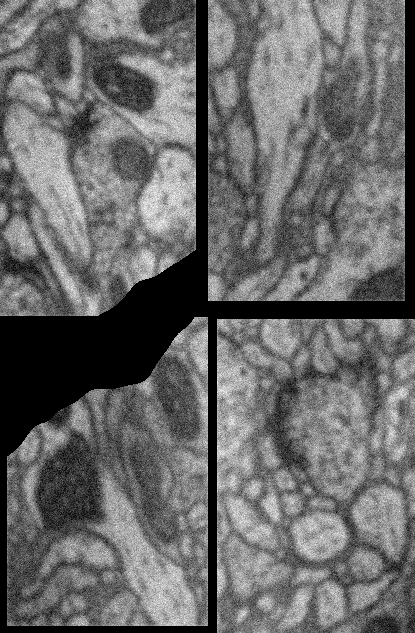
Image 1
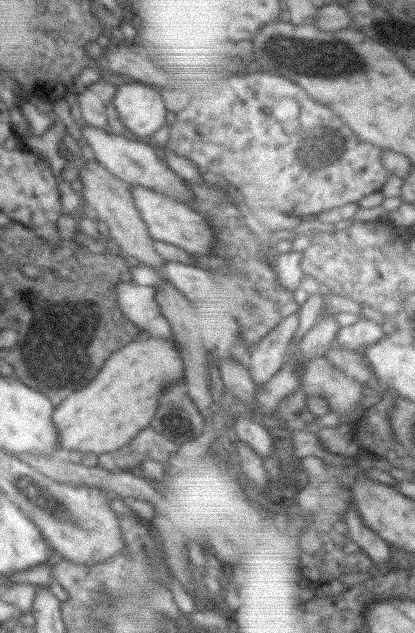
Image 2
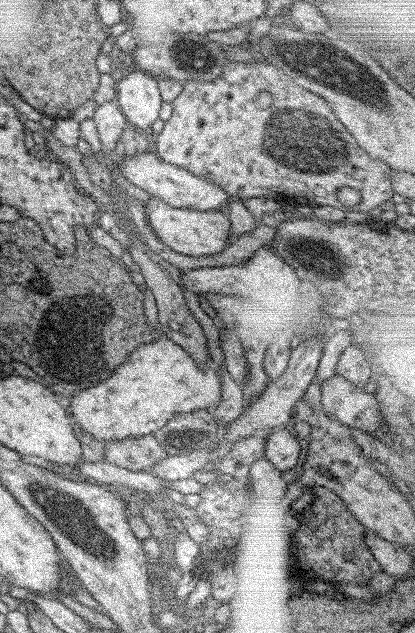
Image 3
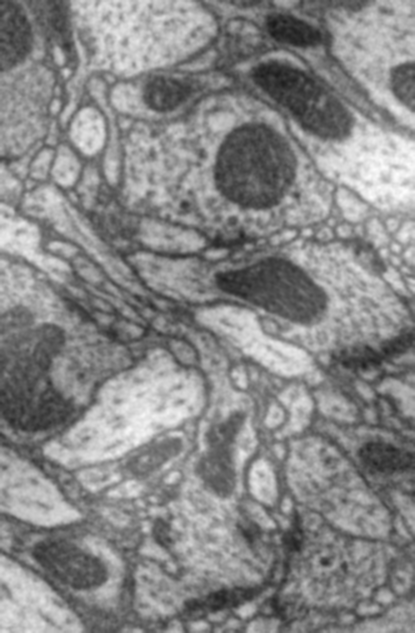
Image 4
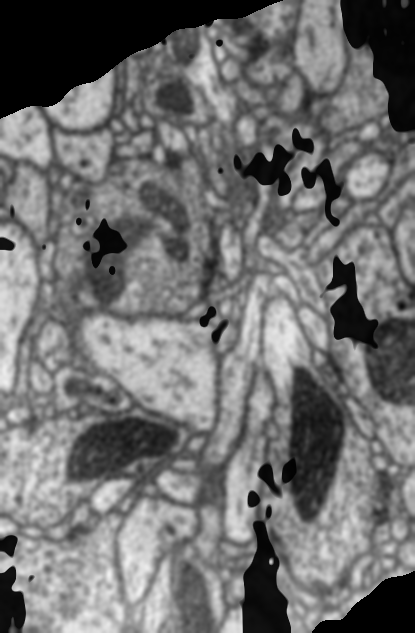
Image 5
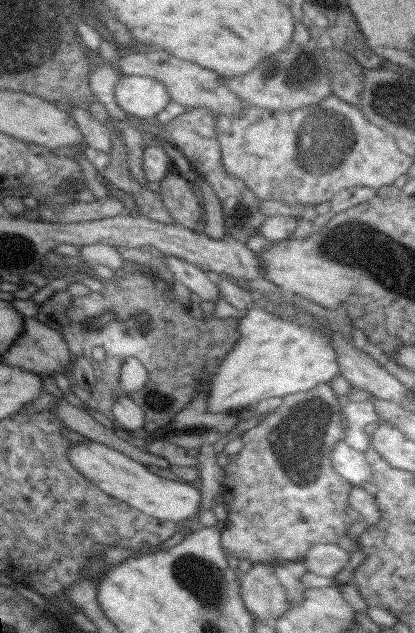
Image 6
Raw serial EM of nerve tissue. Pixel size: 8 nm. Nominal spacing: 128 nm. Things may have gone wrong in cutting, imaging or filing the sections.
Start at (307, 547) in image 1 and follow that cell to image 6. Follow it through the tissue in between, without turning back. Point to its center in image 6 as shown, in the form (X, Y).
(141, 96)

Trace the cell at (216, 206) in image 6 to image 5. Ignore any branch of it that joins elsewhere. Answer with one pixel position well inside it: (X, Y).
(406, 161)

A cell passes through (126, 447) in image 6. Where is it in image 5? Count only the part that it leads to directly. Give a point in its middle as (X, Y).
(26, 195)

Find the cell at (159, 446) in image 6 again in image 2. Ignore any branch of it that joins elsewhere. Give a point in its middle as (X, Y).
(148, 443)

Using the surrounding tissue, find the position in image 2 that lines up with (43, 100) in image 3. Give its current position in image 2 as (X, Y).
(29, 88)

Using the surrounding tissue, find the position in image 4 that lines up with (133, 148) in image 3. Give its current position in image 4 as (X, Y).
(83, 180)

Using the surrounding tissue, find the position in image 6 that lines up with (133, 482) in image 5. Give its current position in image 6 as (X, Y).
(345, 435)

